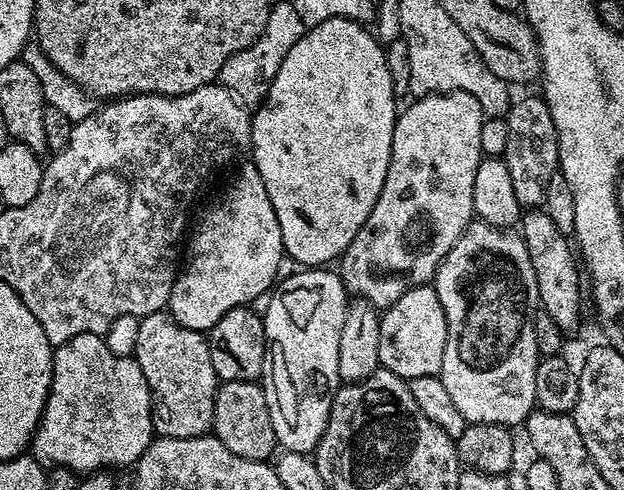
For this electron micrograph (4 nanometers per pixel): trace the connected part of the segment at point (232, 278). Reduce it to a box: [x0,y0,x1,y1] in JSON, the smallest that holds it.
[167,160,286,332]

